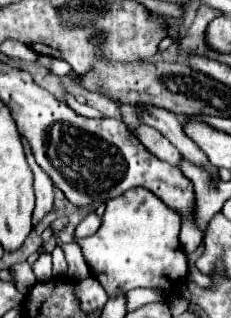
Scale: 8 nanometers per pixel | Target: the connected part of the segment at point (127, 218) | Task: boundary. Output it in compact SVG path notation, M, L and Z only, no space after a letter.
M132 188L106 202L102 226L94 236L78 240L78 244L92 276L96 276L96 280L106 288L108 296L118 294L118 290L128 292L132 288L158 288L164 290L166 298L172 298L178 294L178 284L186 282L188 272L178 232L180 216L174 210L170 210L150 190Z

